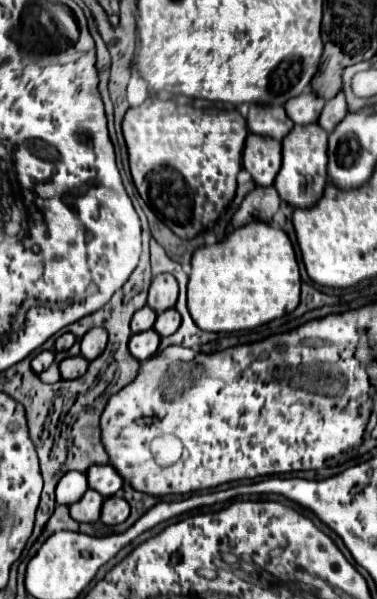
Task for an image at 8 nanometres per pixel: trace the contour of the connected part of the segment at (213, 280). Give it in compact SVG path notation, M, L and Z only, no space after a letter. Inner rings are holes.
M250 222L224 242L202 246L192 256L188 310L200 330L238 332L268 324L300 304L300 272L290 238L266 222Z

